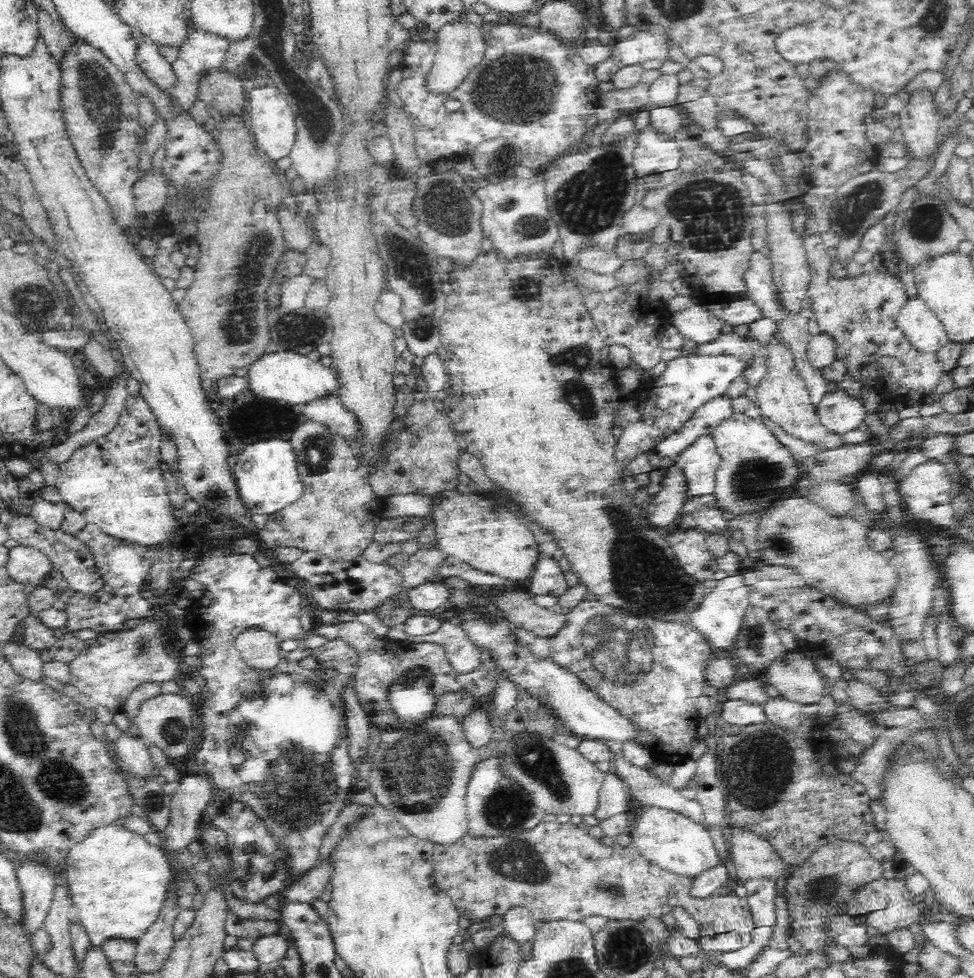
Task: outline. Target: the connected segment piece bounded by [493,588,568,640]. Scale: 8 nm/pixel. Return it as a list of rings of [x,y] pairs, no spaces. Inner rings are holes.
[[[494,588],[493,598],[514,627],[532,632],[538,638],[552,639],[566,626],[567,614],[538,606],[529,592]]]

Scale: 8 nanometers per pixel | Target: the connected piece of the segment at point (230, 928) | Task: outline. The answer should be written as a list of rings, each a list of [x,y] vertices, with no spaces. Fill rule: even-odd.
[[[234,911],[228,912],[226,916],[226,932],[228,935],[240,938],[249,938],[252,941],[263,936],[276,935],[281,928],[280,923],[270,919],[248,919],[240,918]]]

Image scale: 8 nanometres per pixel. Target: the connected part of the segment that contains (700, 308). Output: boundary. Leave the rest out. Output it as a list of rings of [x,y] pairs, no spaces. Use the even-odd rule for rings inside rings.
[[[703,303],[672,314],[672,324],[686,340],[705,346],[722,337],[725,323],[705,309]]]

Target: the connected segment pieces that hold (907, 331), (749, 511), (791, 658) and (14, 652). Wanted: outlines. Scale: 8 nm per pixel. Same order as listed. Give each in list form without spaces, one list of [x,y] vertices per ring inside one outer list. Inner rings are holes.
[[[918,297],[909,298],[906,307],[899,312],[897,326],[912,348],[920,353],[937,355],[949,344],[942,323]]]
[[[736,414],[718,425],[712,433],[721,456],[721,465],[715,472],[715,505],[722,512],[738,518],[758,519],[776,500],[795,496],[794,488],[804,476],[790,449],[764,424],[764,421]],[[760,496],[770,496],[770,500]]]
[[[788,651],[767,668],[767,682],[778,690],[779,696],[800,704],[818,704],[826,696],[824,677],[813,667],[812,661],[800,657],[800,653]]]
[[[8,641],[4,644],[2,651],[4,651],[6,660],[10,661],[10,664],[20,676],[34,682],[44,682],[46,680],[44,674],[45,662],[42,661],[36,650],[30,650],[23,644],[10,644],[10,641]]]

